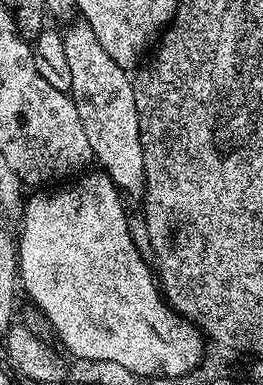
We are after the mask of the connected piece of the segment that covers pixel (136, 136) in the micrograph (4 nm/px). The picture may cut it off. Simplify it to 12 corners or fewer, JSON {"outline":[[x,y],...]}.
{"outline":[[71,23],[68,95],[123,197],[146,190],[131,77]]}

